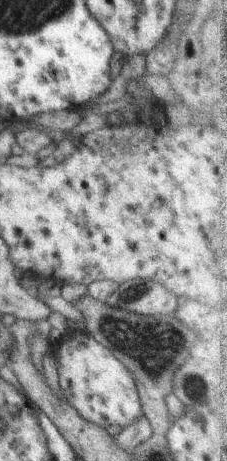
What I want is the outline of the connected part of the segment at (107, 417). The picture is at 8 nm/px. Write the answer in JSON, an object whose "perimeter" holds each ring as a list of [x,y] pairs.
{"perimeter":[[[75,330],[69,338],[64,344],[53,345],[59,362],[59,383],[67,401],[86,420],[101,427],[131,425],[143,414],[134,375],[89,333]]]}

